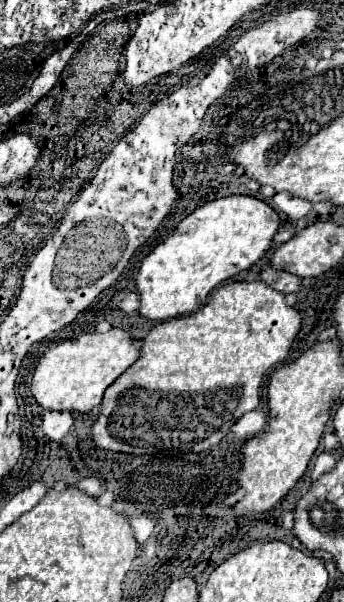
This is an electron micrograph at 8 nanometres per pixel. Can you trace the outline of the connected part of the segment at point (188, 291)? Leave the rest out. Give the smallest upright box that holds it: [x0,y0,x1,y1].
[135,194,279,322]

